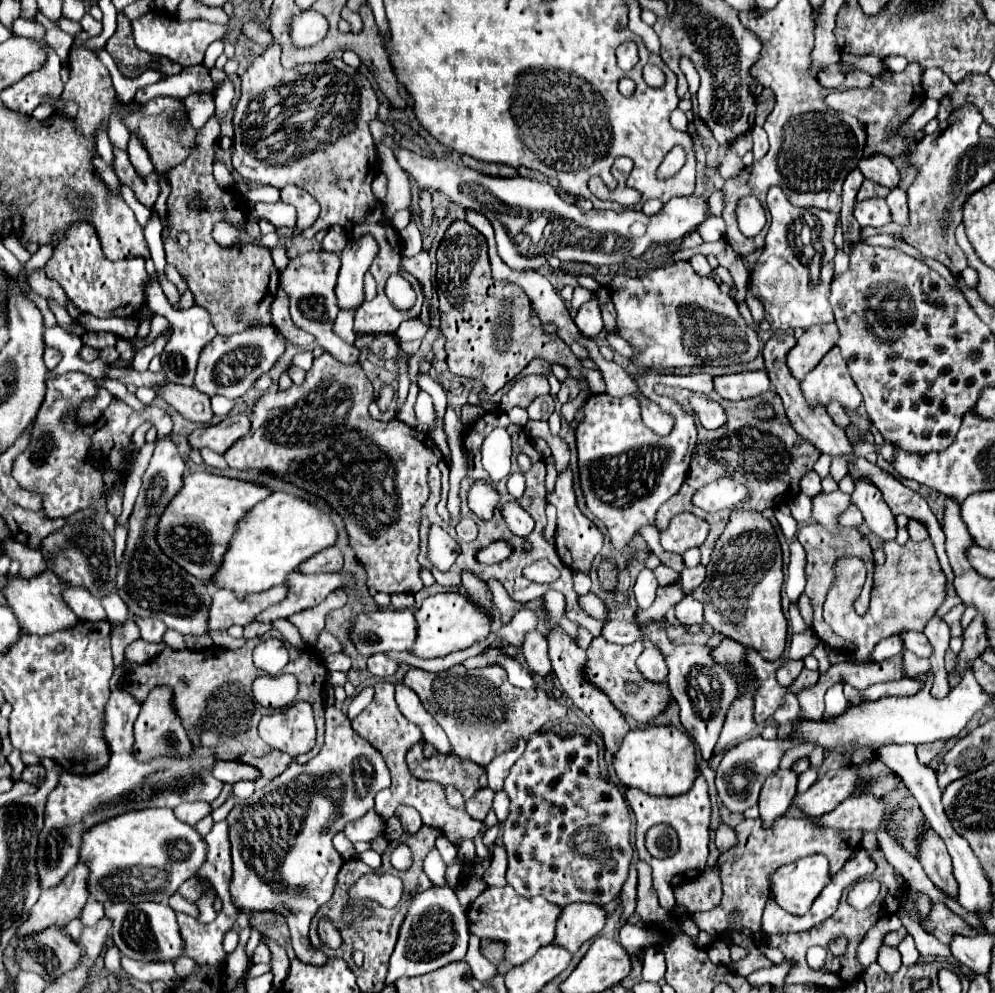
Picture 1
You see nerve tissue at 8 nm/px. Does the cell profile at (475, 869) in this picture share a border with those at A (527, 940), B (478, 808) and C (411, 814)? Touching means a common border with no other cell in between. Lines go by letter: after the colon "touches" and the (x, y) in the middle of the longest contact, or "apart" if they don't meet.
A: touches (477, 895)
B: apart
C: apart

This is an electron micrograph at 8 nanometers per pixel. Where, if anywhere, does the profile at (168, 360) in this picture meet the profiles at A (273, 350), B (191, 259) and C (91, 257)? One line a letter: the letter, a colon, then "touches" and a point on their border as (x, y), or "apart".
A: touches (199, 357)
B: touches (209, 314)
C: touches (144, 290)

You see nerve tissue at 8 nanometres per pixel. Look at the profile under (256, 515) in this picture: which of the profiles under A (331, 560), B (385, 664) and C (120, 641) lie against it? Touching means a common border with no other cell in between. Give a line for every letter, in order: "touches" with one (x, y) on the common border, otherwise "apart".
A: touches (312, 554)
B: apart
C: apart

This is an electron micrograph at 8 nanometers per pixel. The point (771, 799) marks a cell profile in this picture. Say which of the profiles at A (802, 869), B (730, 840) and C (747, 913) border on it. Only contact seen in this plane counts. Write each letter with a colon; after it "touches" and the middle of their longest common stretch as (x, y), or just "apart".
A: apart
B: apart
C: touches (771, 823)

